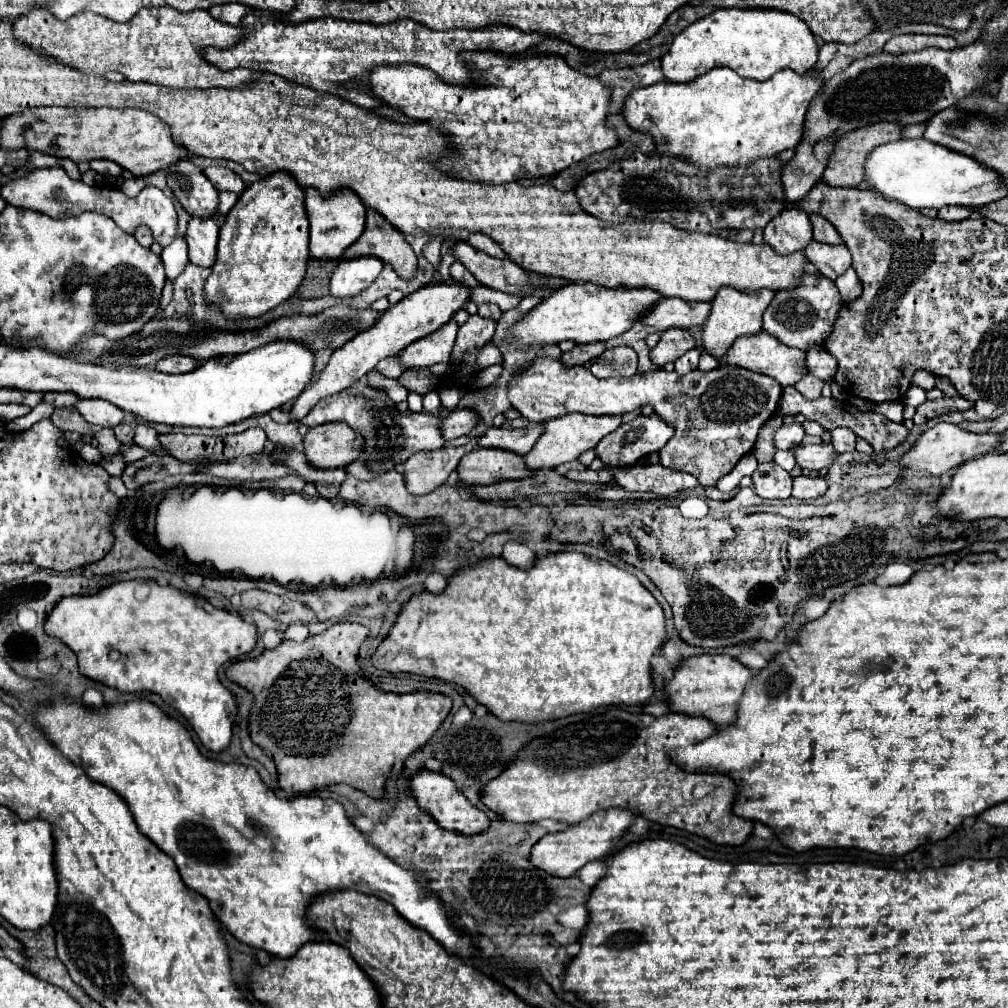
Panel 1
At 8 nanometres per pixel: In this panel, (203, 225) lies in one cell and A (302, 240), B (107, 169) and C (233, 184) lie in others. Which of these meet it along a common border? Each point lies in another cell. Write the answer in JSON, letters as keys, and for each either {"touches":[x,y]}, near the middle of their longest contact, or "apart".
{"A":{"touches":[216,247]},"B":"apart","C":"apart"}

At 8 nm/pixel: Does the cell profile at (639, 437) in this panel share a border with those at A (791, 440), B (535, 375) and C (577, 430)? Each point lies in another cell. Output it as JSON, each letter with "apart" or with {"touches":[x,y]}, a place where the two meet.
{"A":"apart","B":{"touches":[668,425]},"C":{"touches":[606,435]}}

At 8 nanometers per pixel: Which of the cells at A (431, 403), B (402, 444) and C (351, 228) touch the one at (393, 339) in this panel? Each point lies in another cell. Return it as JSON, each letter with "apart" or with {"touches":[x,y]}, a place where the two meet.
{"A":"apart","B":{"touches":[326,396]},"C":"apart"}

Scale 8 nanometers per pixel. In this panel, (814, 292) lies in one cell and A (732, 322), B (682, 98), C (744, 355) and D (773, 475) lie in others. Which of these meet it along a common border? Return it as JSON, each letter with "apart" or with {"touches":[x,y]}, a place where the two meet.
{"A":{"touches":[765,311]},"B":"apart","C":{"touches":[782,342]},"D":"apart"}

